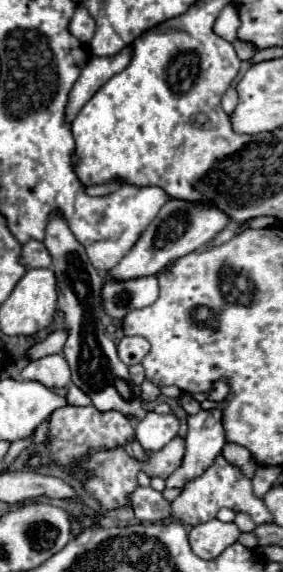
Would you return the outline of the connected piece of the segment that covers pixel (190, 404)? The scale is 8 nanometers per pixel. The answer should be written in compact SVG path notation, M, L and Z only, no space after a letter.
M181 393L181 395L179 395L179 399L181 399L183 409L185 409L189 415L195 415L195 413L201 409L201 403L193 399L189 393Z

